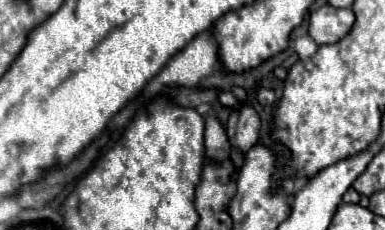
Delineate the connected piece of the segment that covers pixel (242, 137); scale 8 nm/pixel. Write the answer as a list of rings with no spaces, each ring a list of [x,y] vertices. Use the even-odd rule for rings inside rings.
[[[241,106],[231,112],[227,120],[227,138],[233,148],[247,154],[257,144],[259,116],[251,106]]]

